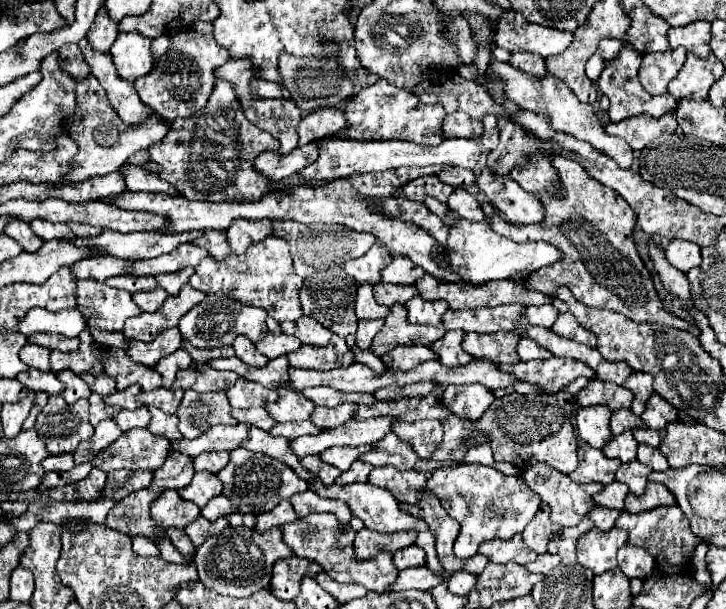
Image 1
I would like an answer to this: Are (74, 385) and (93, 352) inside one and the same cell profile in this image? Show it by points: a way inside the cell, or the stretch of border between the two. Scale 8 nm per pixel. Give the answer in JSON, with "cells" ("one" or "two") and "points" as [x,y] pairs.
{"cells":"two","points":[[56,374],[60,371],[70,370],[73,371],[76,375],[80,376]]}

